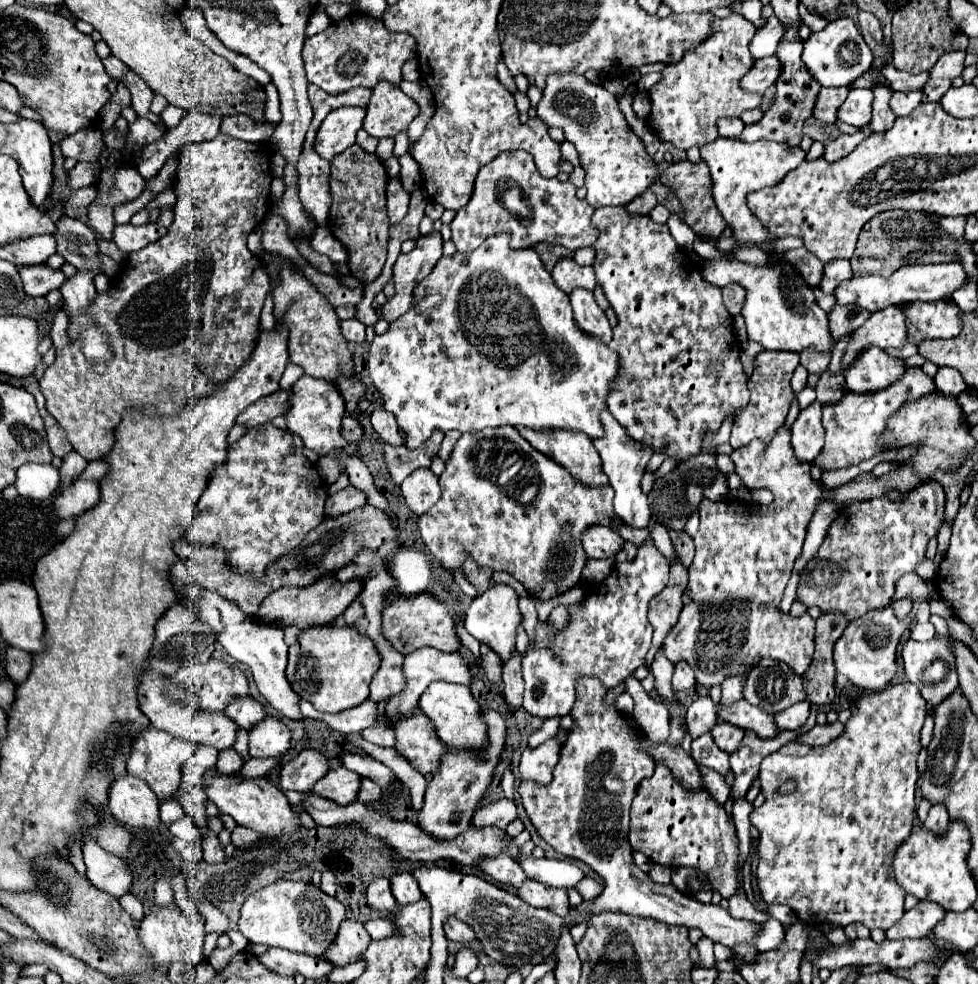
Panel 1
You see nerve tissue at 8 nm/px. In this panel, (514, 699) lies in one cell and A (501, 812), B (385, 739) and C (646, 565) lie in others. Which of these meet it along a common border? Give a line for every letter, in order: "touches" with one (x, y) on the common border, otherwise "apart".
A: apart
B: apart
C: touches (523, 680)

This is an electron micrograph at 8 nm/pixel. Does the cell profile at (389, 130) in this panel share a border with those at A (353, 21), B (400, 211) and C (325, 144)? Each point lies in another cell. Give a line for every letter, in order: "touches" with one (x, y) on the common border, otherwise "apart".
A: touches (386, 81)
B: apart
C: touches (364, 117)

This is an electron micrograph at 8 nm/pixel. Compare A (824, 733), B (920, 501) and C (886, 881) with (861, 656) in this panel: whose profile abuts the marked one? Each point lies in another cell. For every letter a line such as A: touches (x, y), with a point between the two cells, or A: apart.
A: apart
B: touches (869, 611)
C: touches (877, 690)

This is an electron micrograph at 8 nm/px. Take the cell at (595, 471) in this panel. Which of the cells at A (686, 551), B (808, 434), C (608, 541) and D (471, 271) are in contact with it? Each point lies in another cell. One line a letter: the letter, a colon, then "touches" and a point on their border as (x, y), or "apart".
A: apart
B: apart
C: apart
D: touches (556, 429)

